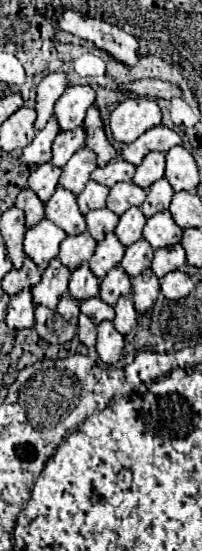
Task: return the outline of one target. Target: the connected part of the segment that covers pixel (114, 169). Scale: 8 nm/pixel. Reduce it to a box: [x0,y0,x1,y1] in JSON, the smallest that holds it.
[90,157,136,187]

